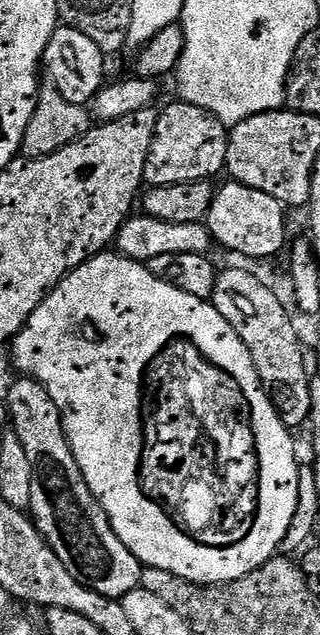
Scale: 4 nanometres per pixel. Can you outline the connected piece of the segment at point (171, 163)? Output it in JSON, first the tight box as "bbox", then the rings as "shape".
{"bbox":[144,100,228,187],"shape":[[[174,100],[171,106],[161,107],[158,119],[156,120],[156,132],[152,136],[152,148],[148,152],[148,160],[144,168],[144,182],[147,187],[152,186],[167,186],[168,184],[188,184],[189,182],[204,182],[207,180],[217,179],[217,174],[220,175],[226,168],[226,153],[228,152],[228,128],[214,114],[208,113],[204,108],[196,108],[196,104],[188,104],[181,100]]]}

